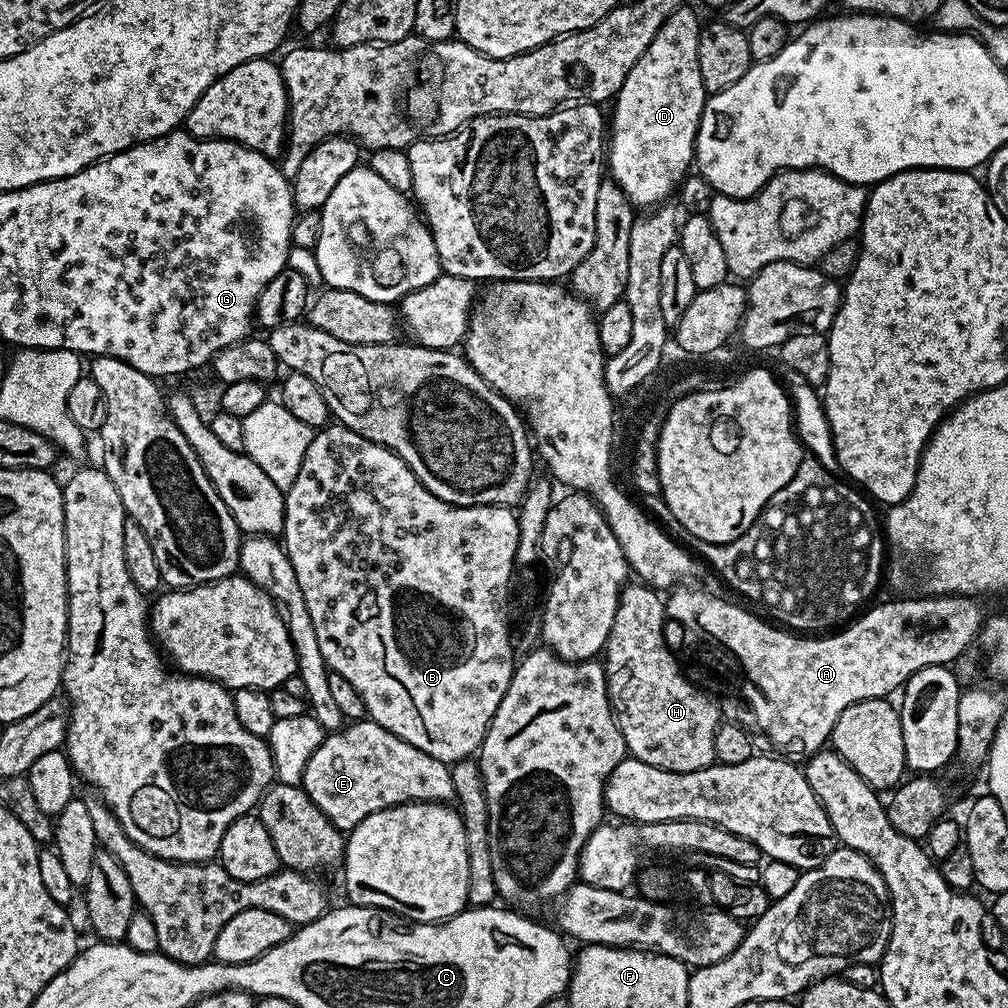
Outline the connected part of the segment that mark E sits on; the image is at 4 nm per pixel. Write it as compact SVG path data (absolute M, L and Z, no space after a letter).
M370 718L353 720L347 726L332 730L324 737L324 741L310 756L306 764L302 787L306 795L312 799L314 806L334 822L341 830L351 830L362 822L362 818L370 818L378 810L393 808L399 804L413 802L448 802L454 797L454 782L450 782L451 767L443 764L438 758L418 750L418 746L410 746L398 734L390 734L378 722Z

